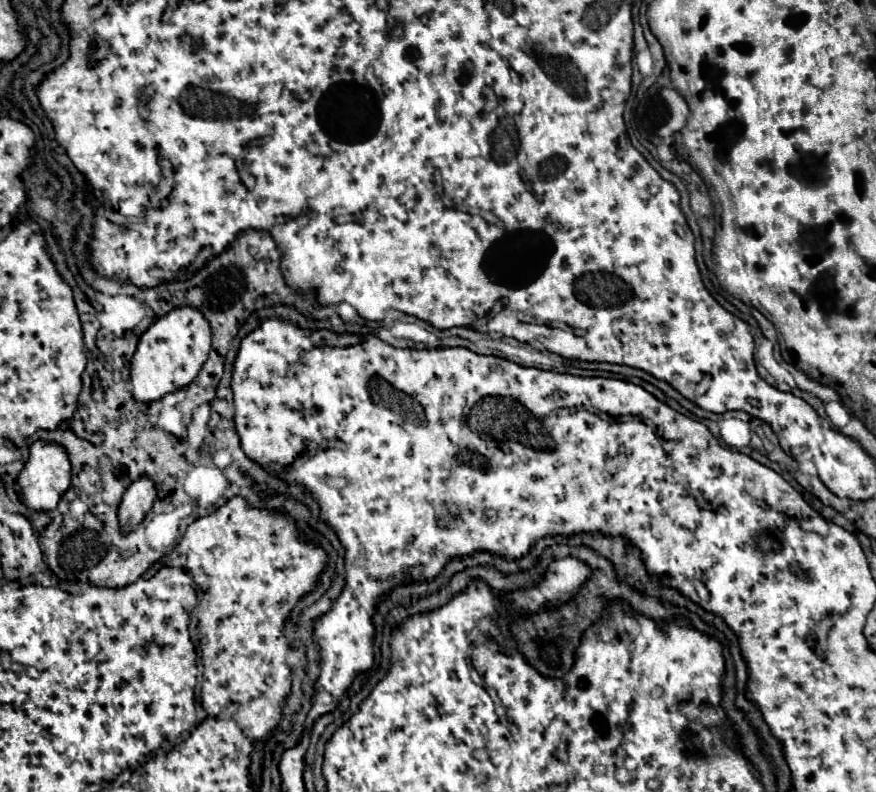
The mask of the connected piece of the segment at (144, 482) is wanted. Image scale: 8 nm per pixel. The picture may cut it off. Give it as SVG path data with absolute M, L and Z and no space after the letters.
M141 477L135 483L131 483L131 487L127 487L123 501L119 505L119 511L117 511L121 533L129 533L143 521L143 517L147 515L147 511L151 509L153 501L155 501L155 497L157 497L155 485L147 477Z

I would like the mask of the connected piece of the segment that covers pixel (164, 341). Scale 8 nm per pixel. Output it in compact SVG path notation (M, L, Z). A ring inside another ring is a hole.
M183 307L181 313L173 311L157 319L139 339L137 351L129 363L129 377L133 385L133 397L139 403L159 401L163 395L187 387L199 373L201 365L207 361L211 349L209 325L199 319L199 311Z

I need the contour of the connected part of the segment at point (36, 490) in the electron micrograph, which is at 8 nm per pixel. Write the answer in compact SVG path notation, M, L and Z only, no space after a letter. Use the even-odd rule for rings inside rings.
M35 441L31 445L29 461L25 463L23 471L17 477L17 491L25 507L33 507L35 511L51 511L57 507L61 495L69 489L71 483L71 463L61 445L47 443L47 441Z

